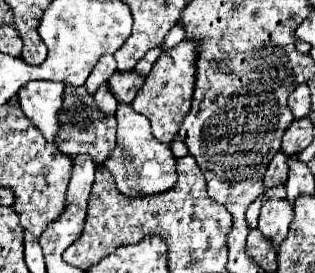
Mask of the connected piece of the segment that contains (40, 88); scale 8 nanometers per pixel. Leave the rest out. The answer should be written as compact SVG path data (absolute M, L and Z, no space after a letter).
M28 82L20 92L18 92L18 102L24 112L24 116L42 132L42 136L48 142L56 142L56 134L60 130L60 110L62 110L63 94L65 85L62 82Z

